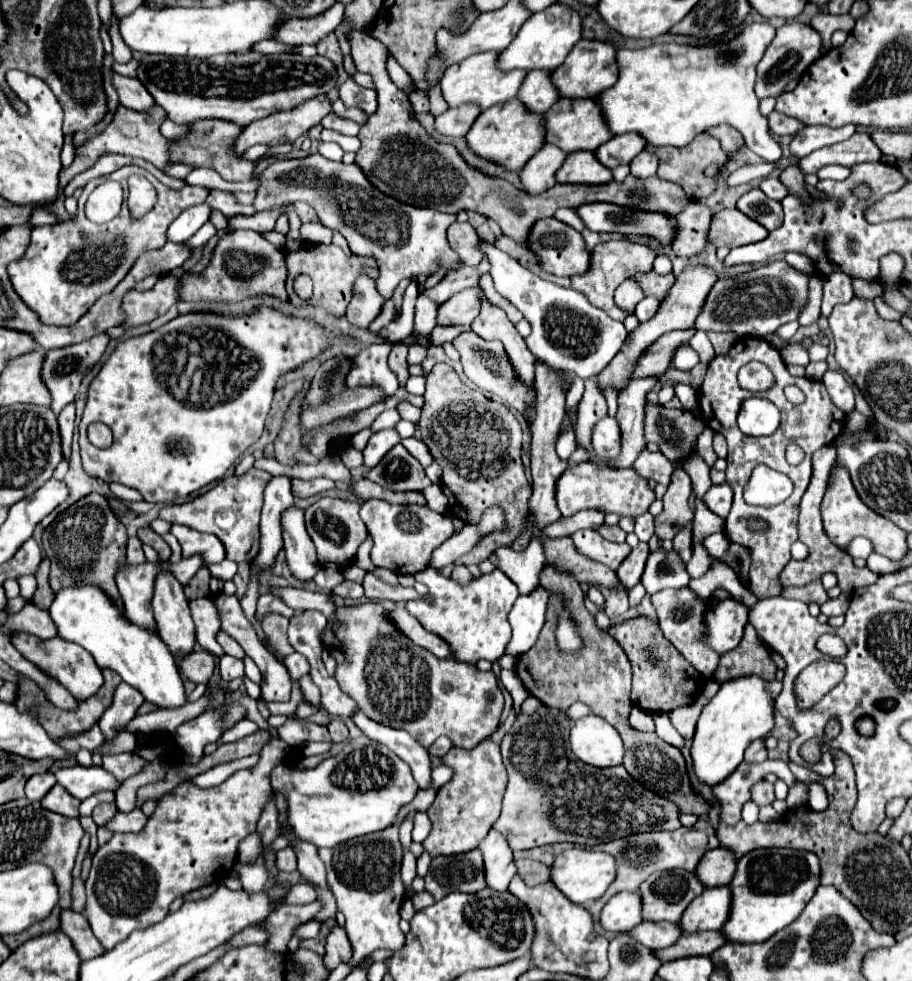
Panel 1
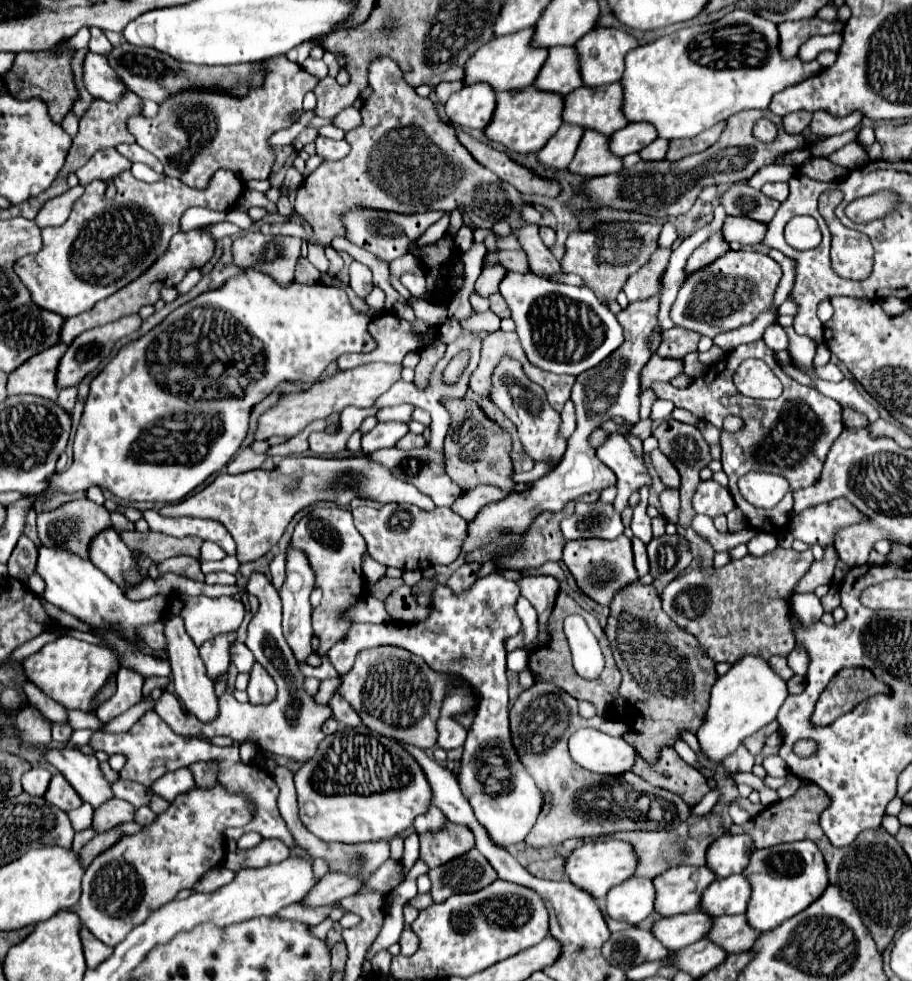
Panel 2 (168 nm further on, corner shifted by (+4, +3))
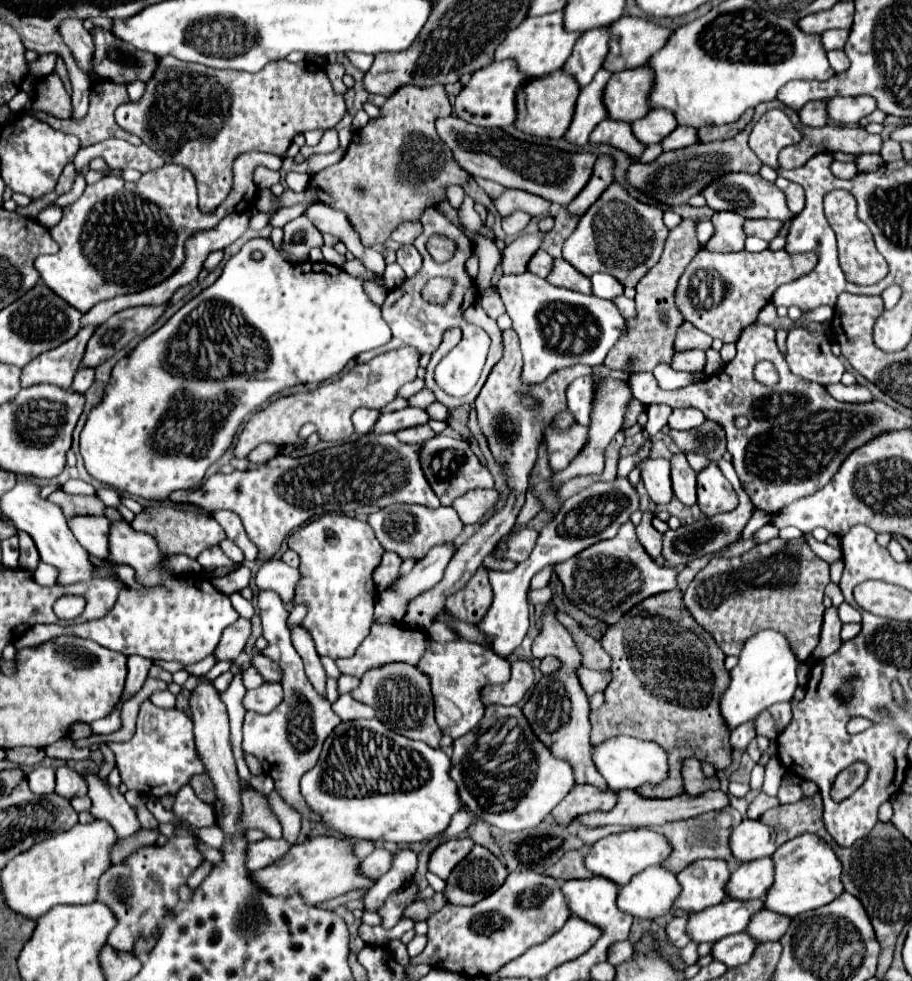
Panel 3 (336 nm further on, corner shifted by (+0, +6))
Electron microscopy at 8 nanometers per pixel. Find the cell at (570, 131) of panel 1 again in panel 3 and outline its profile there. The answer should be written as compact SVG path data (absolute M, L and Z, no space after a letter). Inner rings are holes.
M648 64L614 72L606 90L604 104L608 116L632 124L650 112L650 90L654 84L654 72Z

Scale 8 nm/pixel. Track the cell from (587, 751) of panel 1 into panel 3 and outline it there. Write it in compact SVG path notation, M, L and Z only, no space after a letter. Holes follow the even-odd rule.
M618 736L594 746L592 758L598 772L604 776L608 788L614 792L640 790L644 784L656 786L668 778L668 756L666 756L666 750L656 742Z

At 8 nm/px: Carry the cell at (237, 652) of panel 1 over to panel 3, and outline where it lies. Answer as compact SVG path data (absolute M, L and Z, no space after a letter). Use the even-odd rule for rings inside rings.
M262 654L260 656L254 656L254 666L266 678L266 682L282 682L282 678L284 678L282 668L276 662L272 662L270 658L262 656Z

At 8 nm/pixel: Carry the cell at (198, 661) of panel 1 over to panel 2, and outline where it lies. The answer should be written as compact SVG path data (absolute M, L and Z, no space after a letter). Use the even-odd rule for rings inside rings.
M236 633L218 635L216 639L210 639L200 647L200 657L206 665L206 675L210 679L214 679L216 675L220 675L222 671L228 669L228 665L230 665L230 661L228 661L228 643L232 643L232 639L236 639Z

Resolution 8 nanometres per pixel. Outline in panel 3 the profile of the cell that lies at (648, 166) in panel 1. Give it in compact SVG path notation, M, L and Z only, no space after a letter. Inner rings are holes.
M678 126L670 136L666 136L662 140L664 150L678 150L678 148L686 148L698 142L698 130L692 126Z

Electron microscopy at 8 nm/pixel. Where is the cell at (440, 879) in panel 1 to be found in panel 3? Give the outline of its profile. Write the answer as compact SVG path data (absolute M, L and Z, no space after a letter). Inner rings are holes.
M474 846L472 852L452 870L446 880L444 896L452 904L472 906L498 890L506 876L506 866L488 848Z

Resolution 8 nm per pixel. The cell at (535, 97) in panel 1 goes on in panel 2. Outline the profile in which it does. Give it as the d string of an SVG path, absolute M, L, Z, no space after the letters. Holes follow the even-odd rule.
M552 47L532 85L558 95L568 95L568 91L582 87L580 75L576 75L576 51L572 51L572 47Z

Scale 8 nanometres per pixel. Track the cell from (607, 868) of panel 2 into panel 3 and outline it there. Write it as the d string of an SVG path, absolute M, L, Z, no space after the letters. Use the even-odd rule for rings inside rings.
M638 828L638 830L626 830L626 832L612 834L612 836L598 840L590 848L590 852L586 854L584 860L586 860L586 866L590 872L604 876L608 880L614 880L618 886L624 886L630 882L630 878L634 874L646 870L648 866L662 864L670 856L670 852L672 852L672 846L664 834L658 834L648 828Z

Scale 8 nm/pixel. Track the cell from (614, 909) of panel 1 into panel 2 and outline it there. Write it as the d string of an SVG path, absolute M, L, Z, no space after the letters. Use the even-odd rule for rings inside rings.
M632 877L612 887L606 895L606 911L612 919L636 925L652 913L654 887L650 879Z

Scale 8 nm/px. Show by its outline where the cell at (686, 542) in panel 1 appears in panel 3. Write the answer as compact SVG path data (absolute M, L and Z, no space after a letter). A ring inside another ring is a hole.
M706 420L702 426L686 432L670 430L670 436L682 448L682 452L698 452L710 460L720 460L726 452L724 428L712 420Z

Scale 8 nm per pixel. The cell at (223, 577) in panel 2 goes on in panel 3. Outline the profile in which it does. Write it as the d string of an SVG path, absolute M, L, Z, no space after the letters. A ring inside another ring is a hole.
M240 566L240 570L232 572L230 576L214 578L212 584L214 584L216 588L220 588L220 592L224 592L224 594L234 594L234 592L240 592L242 588L246 588L246 586L250 584L250 578L252 578L250 568Z

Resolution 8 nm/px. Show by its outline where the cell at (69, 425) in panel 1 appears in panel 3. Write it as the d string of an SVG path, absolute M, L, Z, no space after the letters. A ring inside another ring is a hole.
M80 368L74 376L74 382L72 382L70 390L84 394L90 388L92 382L94 382L94 368Z

